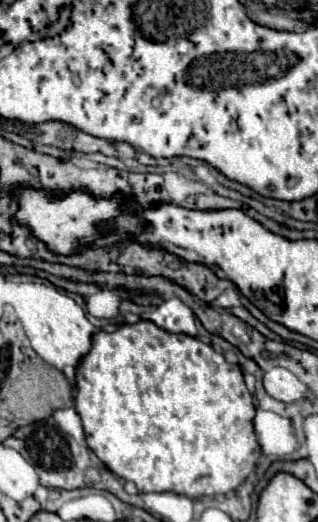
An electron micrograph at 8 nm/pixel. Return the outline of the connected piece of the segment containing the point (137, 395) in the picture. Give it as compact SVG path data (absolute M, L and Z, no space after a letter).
M140 319L132 325L122 323L114 333L106 333L106 331L96 331L92 335L92 347L90 351L80 359L78 367L76 367L76 385L74 385L74 401L76 401L76 411L82 417L82 425L84 425L84 435L86 435L86 443L88 447L96 453L96 457L118 477L126 479L126 481L134 481L140 493L154 493L154 491L172 491L172 493L186 493L192 499L198 499L202 495L226 495L230 491L234 491L240 483L244 483L244 479L248 477L248 473L254 471L262 449L256 441L254 435L254 427L252 427L252 419L254 419L254 403L252 403L252 395L244 383L244 375L240 371L238 365L232 365L224 359L222 353L214 351L210 345L202 343L200 339L192 337L192 335L184 335L184 333L170 333L164 331L160 327L156 327L152 321L148 319Z

